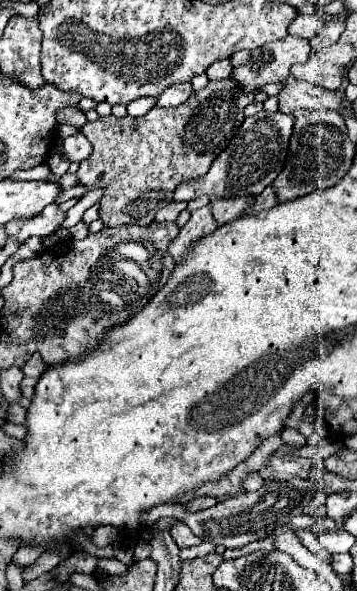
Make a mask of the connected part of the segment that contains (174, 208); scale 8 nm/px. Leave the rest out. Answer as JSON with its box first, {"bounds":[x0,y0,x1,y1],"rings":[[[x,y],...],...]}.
{"bounds":[155,203,187,223],"rings":[[[169,203],[169,205],[165,205],[159,213],[157,213],[157,217],[155,217],[155,221],[157,223],[167,223],[167,221],[177,221],[177,217],[179,217],[179,213],[183,211],[183,209],[187,209],[187,203]]]}

